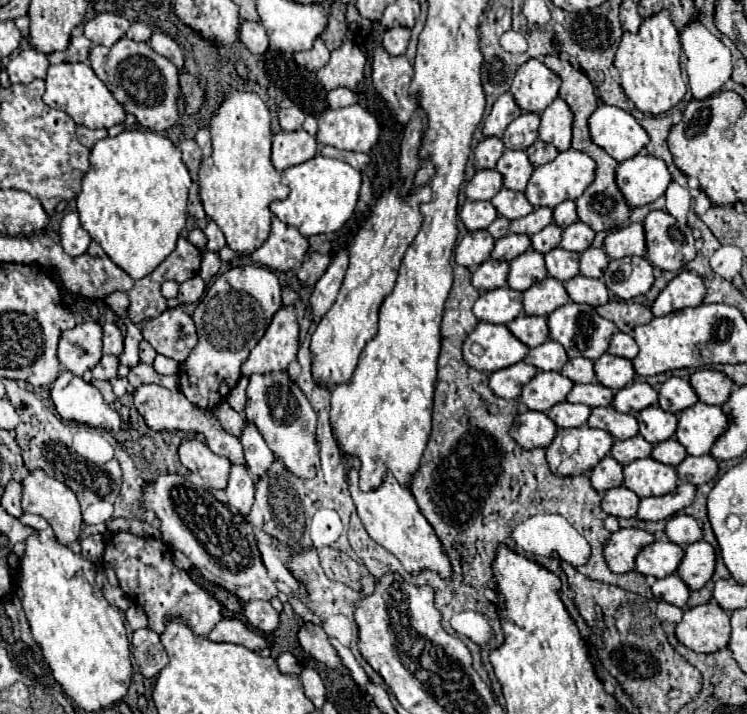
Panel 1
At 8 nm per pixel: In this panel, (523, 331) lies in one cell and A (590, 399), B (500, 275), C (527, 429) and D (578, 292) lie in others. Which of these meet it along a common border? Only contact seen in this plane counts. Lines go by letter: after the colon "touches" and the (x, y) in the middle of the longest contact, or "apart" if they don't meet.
A: apart
B: apart
C: apart
D: apart

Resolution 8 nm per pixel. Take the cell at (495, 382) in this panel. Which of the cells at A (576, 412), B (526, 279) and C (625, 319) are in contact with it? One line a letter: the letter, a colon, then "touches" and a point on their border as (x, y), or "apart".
A: apart
B: apart
C: apart

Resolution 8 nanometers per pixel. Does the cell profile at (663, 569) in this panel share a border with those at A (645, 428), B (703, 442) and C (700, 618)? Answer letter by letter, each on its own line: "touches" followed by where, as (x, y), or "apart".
A: apart
B: apart
C: apart

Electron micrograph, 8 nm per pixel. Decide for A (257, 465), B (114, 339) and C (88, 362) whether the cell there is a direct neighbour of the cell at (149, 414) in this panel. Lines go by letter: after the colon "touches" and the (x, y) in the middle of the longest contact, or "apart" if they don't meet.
A: touches (242, 449)
B: apart
C: apart

